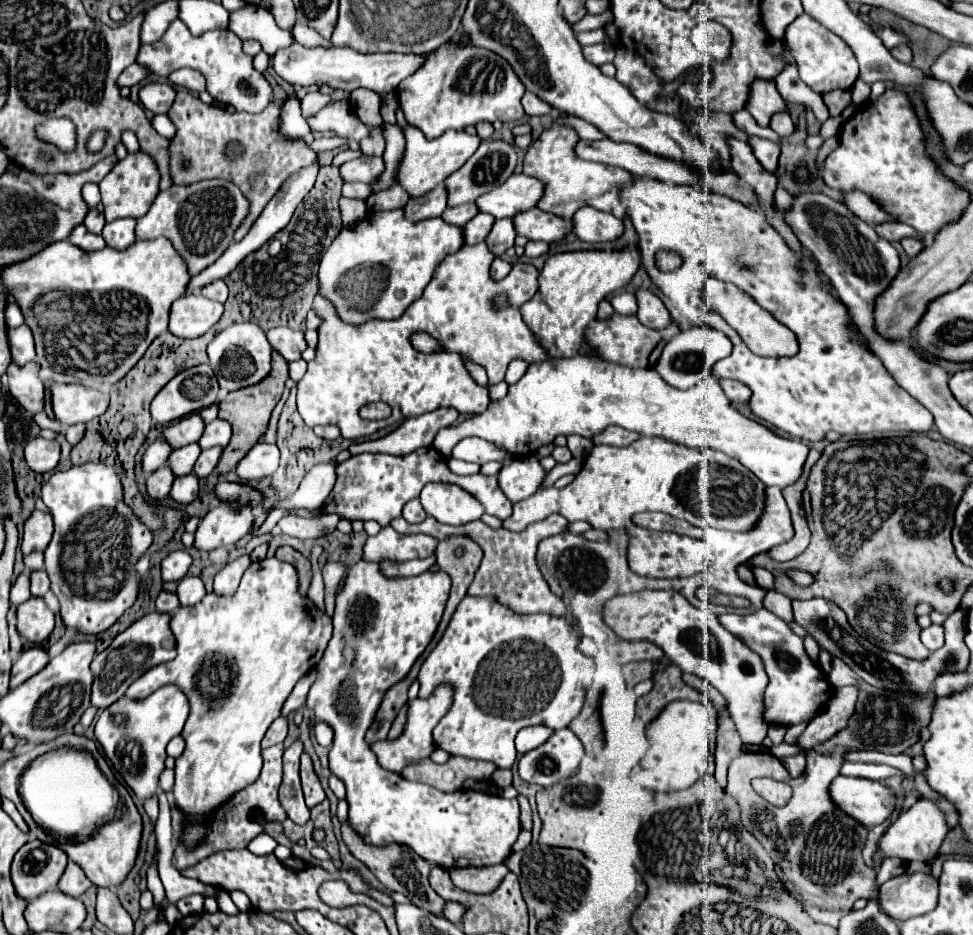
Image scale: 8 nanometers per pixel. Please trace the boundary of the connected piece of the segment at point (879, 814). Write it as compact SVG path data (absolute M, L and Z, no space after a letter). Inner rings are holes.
M837 776L829 786L829 796L839 810L865 828L885 822L895 808L891 788L867 778Z

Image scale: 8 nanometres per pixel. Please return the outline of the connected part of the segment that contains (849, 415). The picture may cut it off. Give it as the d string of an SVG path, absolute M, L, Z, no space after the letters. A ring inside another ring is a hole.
M633 176L631 184L621 188L619 194L627 216L631 218L637 234L639 234L639 246L643 256L643 268L649 274L651 282L677 306L677 310L687 316L693 324L707 324L711 328L717 328L725 332L733 342L733 352L729 358L719 360L713 366L713 376L717 380L731 378L747 384L753 390L751 398L751 412L755 418L765 420L781 430L785 430L791 436L797 436L801 440L817 442L827 432L835 430L843 436L847 434L871 434L871 432L913 432L923 434L933 428L933 416L923 408L915 398L911 398L883 368L883 362L867 352L849 332L847 332L847 310L839 300L829 296L813 270L813 264L805 256L793 254L785 240L765 222L761 212L749 210L745 204L735 202L721 194L709 194L703 186L681 186L681 184L669 184L655 178L645 176ZM657 250L677 250L683 256L683 266L673 272L659 272L655 268L655 252ZM767 254L771 256L771 272L769 279L767 270L759 270L759 256ZM741 266L747 266L743 270ZM705 276L715 276L723 282L733 282L739 288L743 288L747 294L755 298L757 304L761 304L765 310L769 310L779 322L783 322L799 340L799 352L791 358L763 358L753 354L747 344L739 338L739 334L723 320L721 314L717 314L713 308L705 304L703 298L703 282Z

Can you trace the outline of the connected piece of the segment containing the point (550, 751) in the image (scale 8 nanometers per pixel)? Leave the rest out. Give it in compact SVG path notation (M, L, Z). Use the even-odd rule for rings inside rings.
M561 728L543 746L523 754L519 760L519 776L529 784L547 788L571 776L583 756L581 740L569 728Z

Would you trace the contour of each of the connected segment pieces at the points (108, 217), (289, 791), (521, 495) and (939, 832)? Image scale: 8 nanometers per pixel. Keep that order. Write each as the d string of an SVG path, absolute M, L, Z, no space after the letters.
M145 152L127 154L125 160L119 160L113 166L109 176L99 184L99 188L105 222L113 222L119 218L141 218L159 192L159 172L155 168L155 162L151 162L151 156L147 156Z
M293 742L283 754L283 784L279 788L281 806L287 812L287 818L299 825L309 820L309 808L303 800L301 782L299 782L299 756L303 752L303 744Z
M537 456L511 460L499 472L499 486L511 502L519 502L541 490L545 474Z
M917 800L905 814L901 814L889 830L879 838L877 850L873 854L873 868L879 868L887 858L899 858L903 862L911 860L929 860L937 854L943 838L947 834L947 824L943 812L931 800Z

